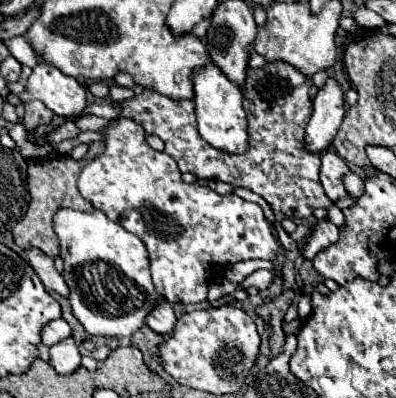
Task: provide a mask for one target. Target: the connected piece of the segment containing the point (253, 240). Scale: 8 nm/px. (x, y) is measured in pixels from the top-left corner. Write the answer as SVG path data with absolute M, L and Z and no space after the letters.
M118 116L112 120L110 126L102 128L100 134L104 136L104 152L82 168L78 190L82 198L88 200L94 208L104 210L108 218L116 220L144 242L148 250L154 286L162 296L166 296L170 304L198 304L206 300L208 282L212 280L214 268L218 266L226 268L228 264L250 258L276 258L278 244L272 236L272 226L264 218L262 208L258 204L246 202L236 194L220 196L218 192L206 186L186 184L182 180L180 170L176 168L176 162L168 154L152 150L144 140L144 128L140 128L132 118Z

